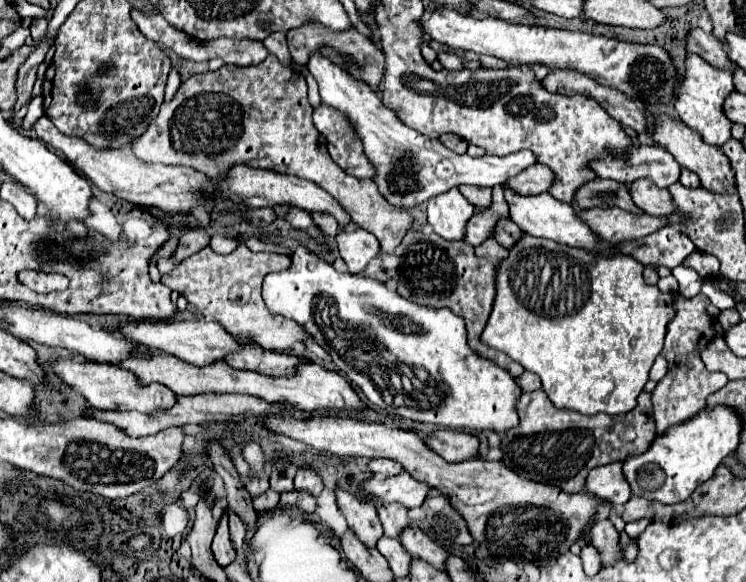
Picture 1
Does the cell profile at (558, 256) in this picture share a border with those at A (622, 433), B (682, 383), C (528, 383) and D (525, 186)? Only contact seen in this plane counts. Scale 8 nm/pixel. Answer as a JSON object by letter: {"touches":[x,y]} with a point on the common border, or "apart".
{"A":{"touches":[591,414]},"B":{"touches":[668,323]},"C":{"touches":[536,374]},"D":"apart"}

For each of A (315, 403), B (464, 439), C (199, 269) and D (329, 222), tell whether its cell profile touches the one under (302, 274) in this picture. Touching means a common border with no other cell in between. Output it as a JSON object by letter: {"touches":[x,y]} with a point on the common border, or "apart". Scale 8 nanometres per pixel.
{"A":{"touches":[345,377]},"B":{"touches":[458,429]},"C":{"touches":[273,312]},"D":"apart"}

